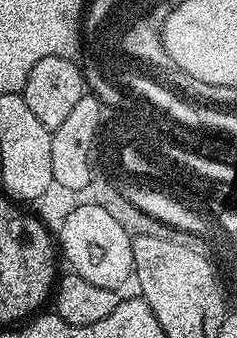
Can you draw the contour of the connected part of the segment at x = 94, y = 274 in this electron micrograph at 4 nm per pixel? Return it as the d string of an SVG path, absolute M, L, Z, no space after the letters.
M80 203L60 223L58 251L69 263L71 274L91 281L102 289L119 292L133 278L133 236L107 211L96 203Z

